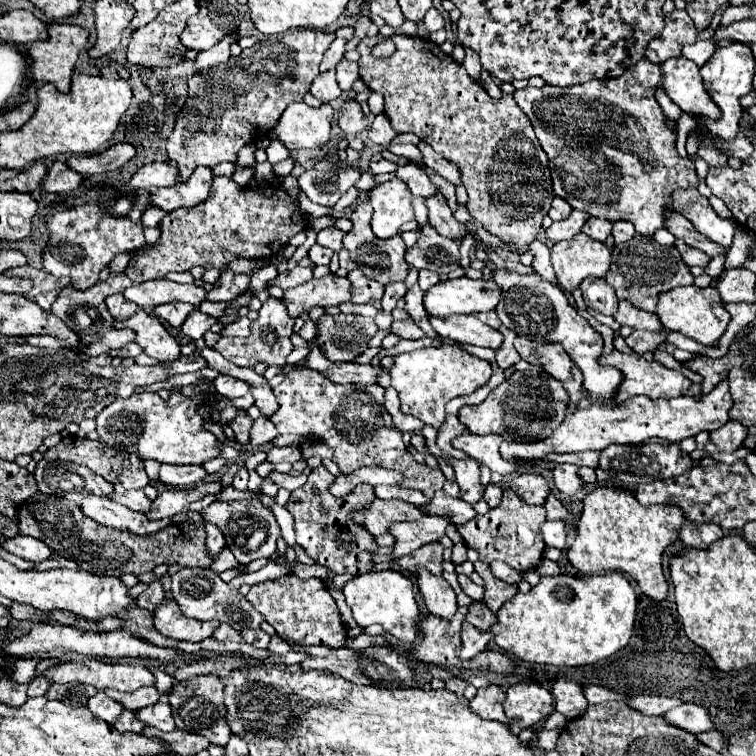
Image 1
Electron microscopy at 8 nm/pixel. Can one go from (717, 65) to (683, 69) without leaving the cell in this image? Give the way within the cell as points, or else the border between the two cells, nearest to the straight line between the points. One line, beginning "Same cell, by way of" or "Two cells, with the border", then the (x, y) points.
Two cells, with the border (692, 116), (718, 119), (721, 114), (721, 110), (713, 103), (709, 94), (705, 91), (700, 68)

